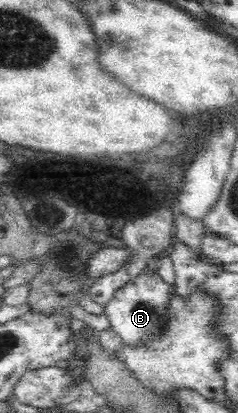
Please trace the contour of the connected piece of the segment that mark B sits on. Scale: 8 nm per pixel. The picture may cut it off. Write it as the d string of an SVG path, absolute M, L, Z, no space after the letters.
M140 274L130 283L126 283L114 299L104 306L105 315L110 320L111 329L128 347L138 347L142 343L150 343L154 337L160 337L168 323L170 323L170 299L172 299L172 285L164 282L157 274L146 276Z

